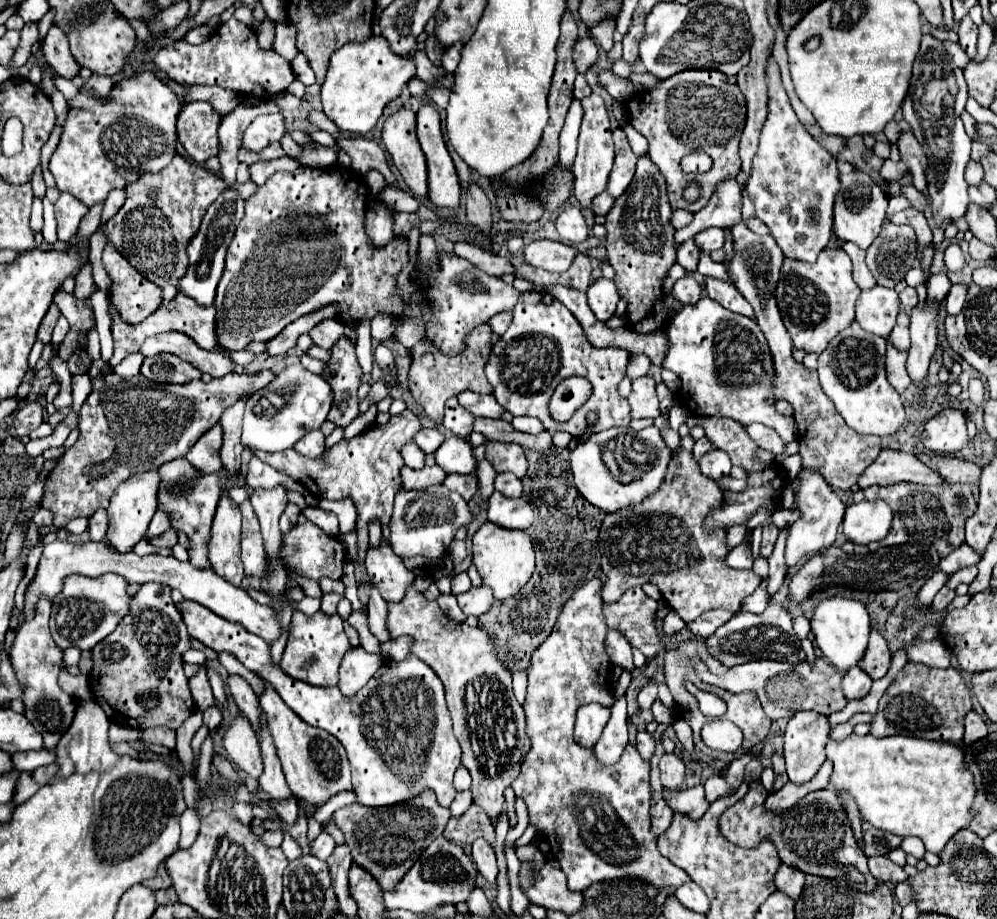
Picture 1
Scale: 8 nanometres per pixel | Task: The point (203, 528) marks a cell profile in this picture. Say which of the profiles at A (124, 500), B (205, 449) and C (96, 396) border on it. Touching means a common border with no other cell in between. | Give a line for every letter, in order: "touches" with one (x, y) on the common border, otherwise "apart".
A: touches (159, 486)
B: touches (197, 469)
C: touches (171, 460)

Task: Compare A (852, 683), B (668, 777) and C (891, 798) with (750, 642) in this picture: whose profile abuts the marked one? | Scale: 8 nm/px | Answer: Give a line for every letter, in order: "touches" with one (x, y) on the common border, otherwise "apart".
A: apart
B: apart
C: apart

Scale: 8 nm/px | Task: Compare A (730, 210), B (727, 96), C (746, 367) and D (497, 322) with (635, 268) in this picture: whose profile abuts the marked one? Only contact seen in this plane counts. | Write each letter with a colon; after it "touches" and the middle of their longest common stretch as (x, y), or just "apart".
A: touches (674, 238)
B: touches (664, 181)
C: touches (672, 318)
D: apart

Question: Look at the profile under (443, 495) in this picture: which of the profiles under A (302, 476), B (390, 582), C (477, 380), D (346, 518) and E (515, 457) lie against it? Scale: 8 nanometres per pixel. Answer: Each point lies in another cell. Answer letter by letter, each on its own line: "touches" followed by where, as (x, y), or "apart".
A: touches (393, 507)
B: touches (394, 552)
C: apart
D: apart
E: apart

